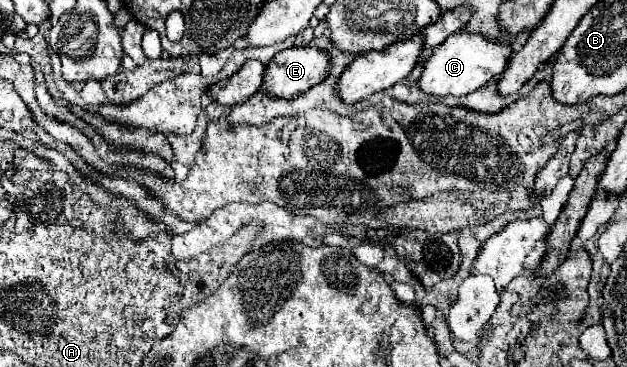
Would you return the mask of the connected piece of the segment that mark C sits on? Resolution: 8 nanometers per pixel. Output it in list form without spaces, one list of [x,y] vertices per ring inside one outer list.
[[[455,32],[433,50],[429,60],[425,60],[419,86],[425,94],[431,94],[431,96],[471,94],[477,88],[485,86],[491,78],[501,76],[501,72],[507,68],[509,56],[511,56],[511,46],[507,44],[489,40],[487,36],[481,36],[477,32]]]

